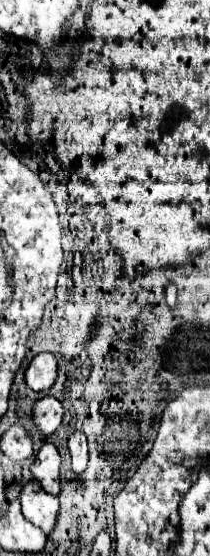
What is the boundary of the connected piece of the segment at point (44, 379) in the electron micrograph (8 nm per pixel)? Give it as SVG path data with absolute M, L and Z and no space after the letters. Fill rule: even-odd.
M39 353L25 369L25 383L33 391L47 391L57 379L57 359L53 353Z

